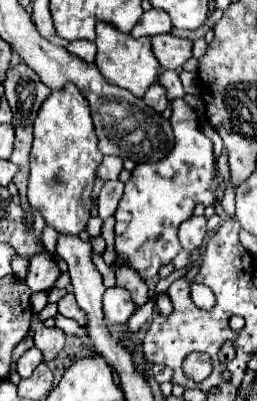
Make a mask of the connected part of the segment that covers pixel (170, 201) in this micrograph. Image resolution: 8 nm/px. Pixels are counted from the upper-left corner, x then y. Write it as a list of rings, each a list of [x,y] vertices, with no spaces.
[[[176,98],[170,102],[172,106],[172,130],[174,130],[174,148],[170,150],[168,156],[164,156],[160,162],[154,164],[138,164],[132,170],[130,180],[126,182],[124,196],[116,208],[116,252],[120,254],[122,264],[132,266],[142,278],[152,278],[158,274],[160,266],[170,264],[174,256],[180,252],[180,242],[178,242],[178,226],[188,220],[194,212],[196,204],[206,204],[212,206],[216,200],[215,191],[218,190],[218,180],[214,176],[214,144],[210,138],[206,138],[198,126],[198,116],[196,112],[182,100]]]

